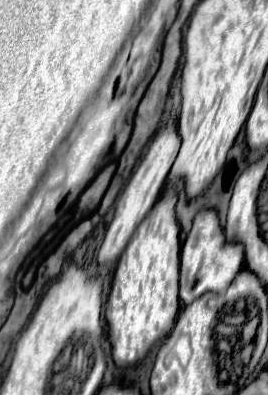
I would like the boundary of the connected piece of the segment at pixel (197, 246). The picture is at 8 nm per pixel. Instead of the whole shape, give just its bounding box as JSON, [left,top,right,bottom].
[181,210,243,306]

